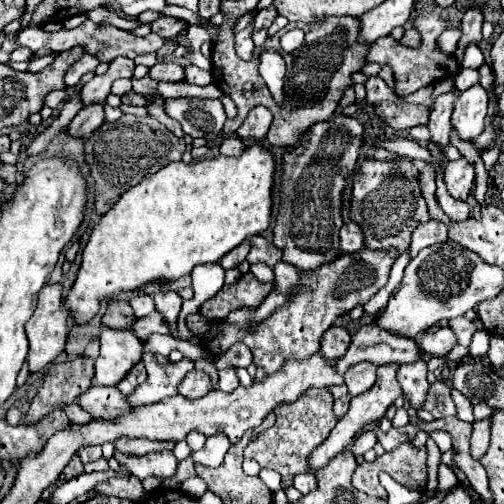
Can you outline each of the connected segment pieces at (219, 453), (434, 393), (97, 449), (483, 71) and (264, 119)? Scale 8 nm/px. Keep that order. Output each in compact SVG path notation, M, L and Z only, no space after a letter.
M217 432L213 436L207 438L205 446L197 452L193 452L193 460L205 466L219 466L229 450L231 442L227 440L227 436L223 436L223 432Z
M441 380L435 382L429 388L429 394L427 394L423 410L429 410L435 418L455 416L457 410L455 410L455 402L451 398L451 386L447 382L441 382Z
M87 446L87 448L81 448L81 450L79 450L79 458L83 460L83 464L93 462L93 460L99 460L99 458L101 458L101 446Z
M483 64L483 66L479 68L479 84L481 84L483 88L491 90L491 88L493 88L493 80L495 80L493 70L491 70L487 64Z
M265 106L251 108L251 114L247 114L245 122L237 130L237 136L241 140L263 140L267 130L271 126L271 112Z

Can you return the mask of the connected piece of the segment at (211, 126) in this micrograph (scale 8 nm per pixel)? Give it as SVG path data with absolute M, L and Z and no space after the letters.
M165 98L165 112L177 120L191 138L215 140L227 120L221 100L213 98Z

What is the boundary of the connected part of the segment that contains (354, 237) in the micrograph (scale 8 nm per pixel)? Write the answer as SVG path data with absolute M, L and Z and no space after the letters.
M355 222L343 224L339 232L339 252L341 254L353 254L363 248L363 232Z

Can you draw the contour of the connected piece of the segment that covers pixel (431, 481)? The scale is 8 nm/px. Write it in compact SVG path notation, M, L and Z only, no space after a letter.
M429 438L427 440L427 490L437 488L437 466L441 464L441 452L437 444Z

